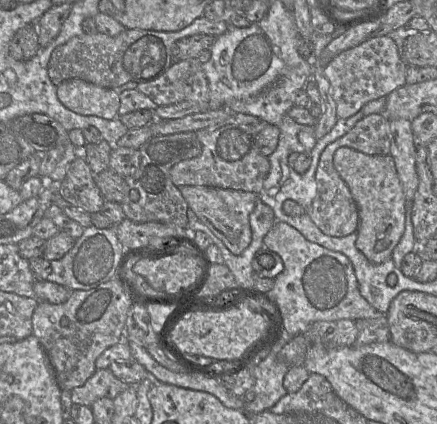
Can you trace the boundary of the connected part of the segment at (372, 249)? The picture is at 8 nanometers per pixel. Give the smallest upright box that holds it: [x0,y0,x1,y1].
[333,147,405,264]

